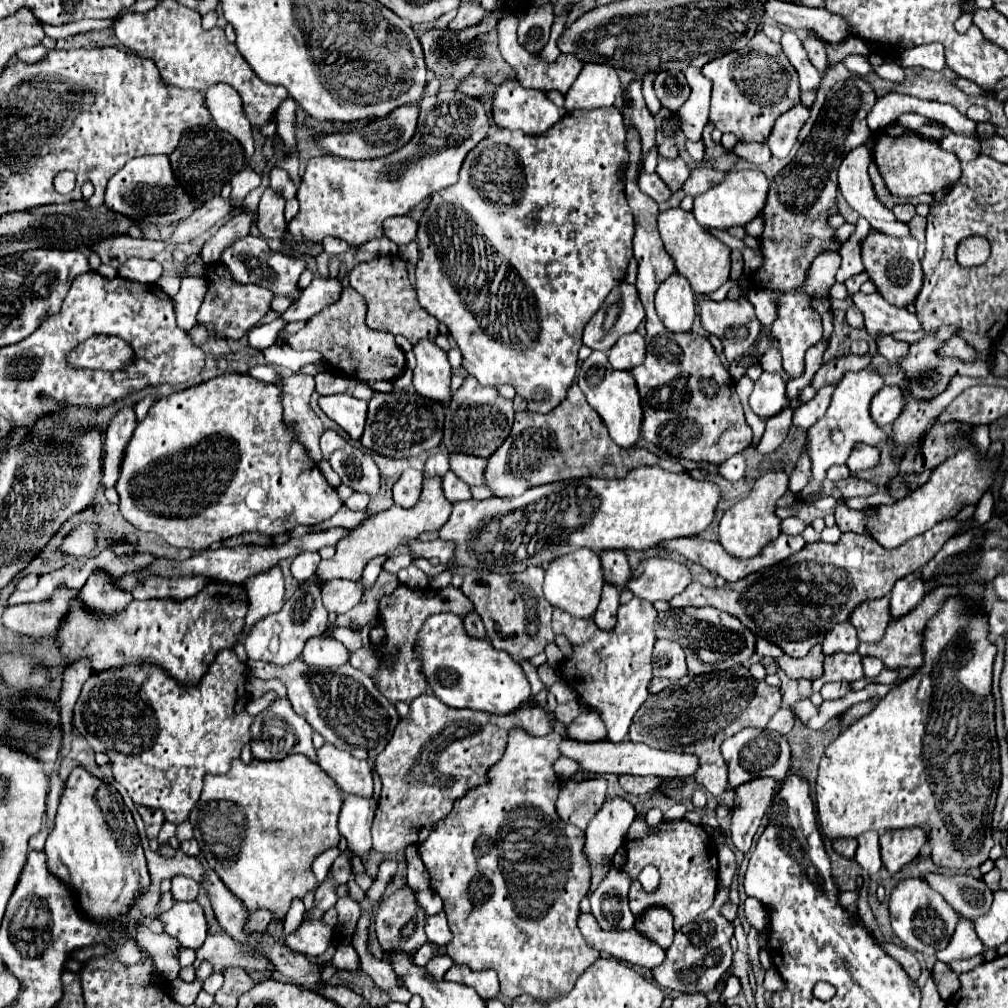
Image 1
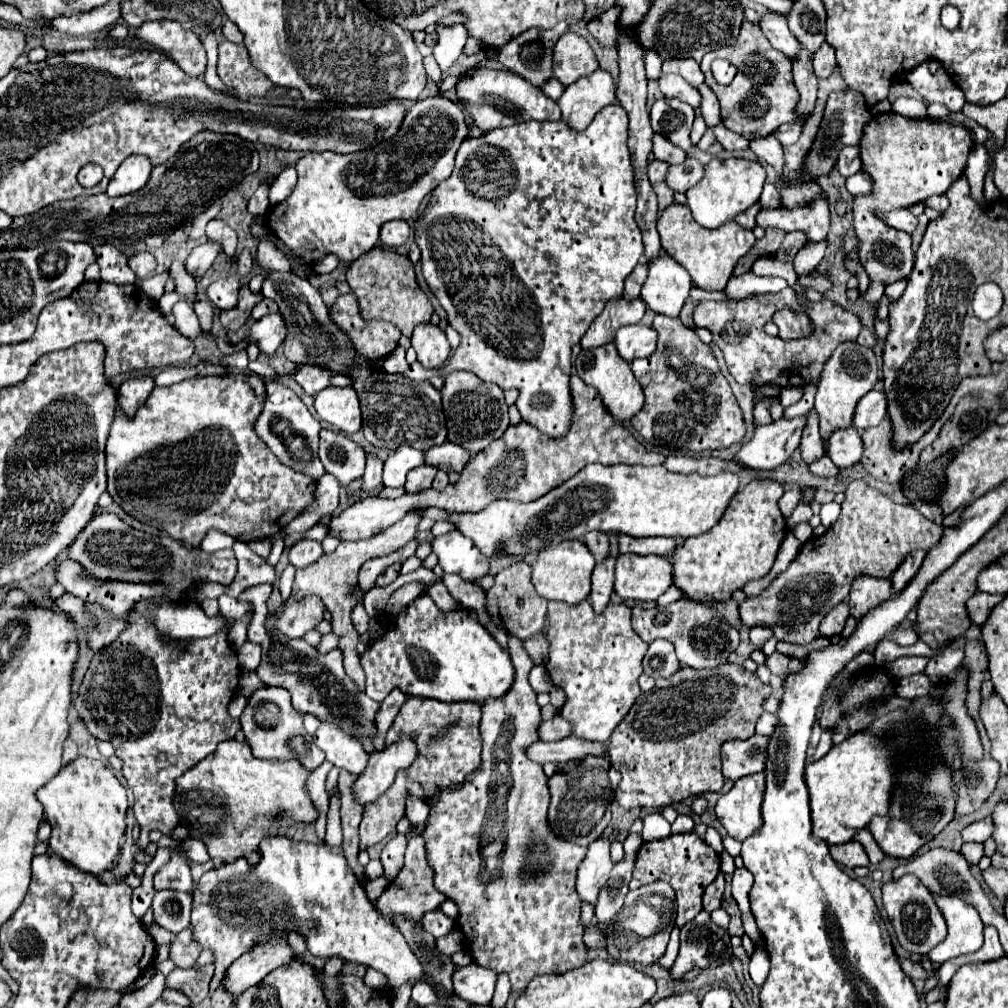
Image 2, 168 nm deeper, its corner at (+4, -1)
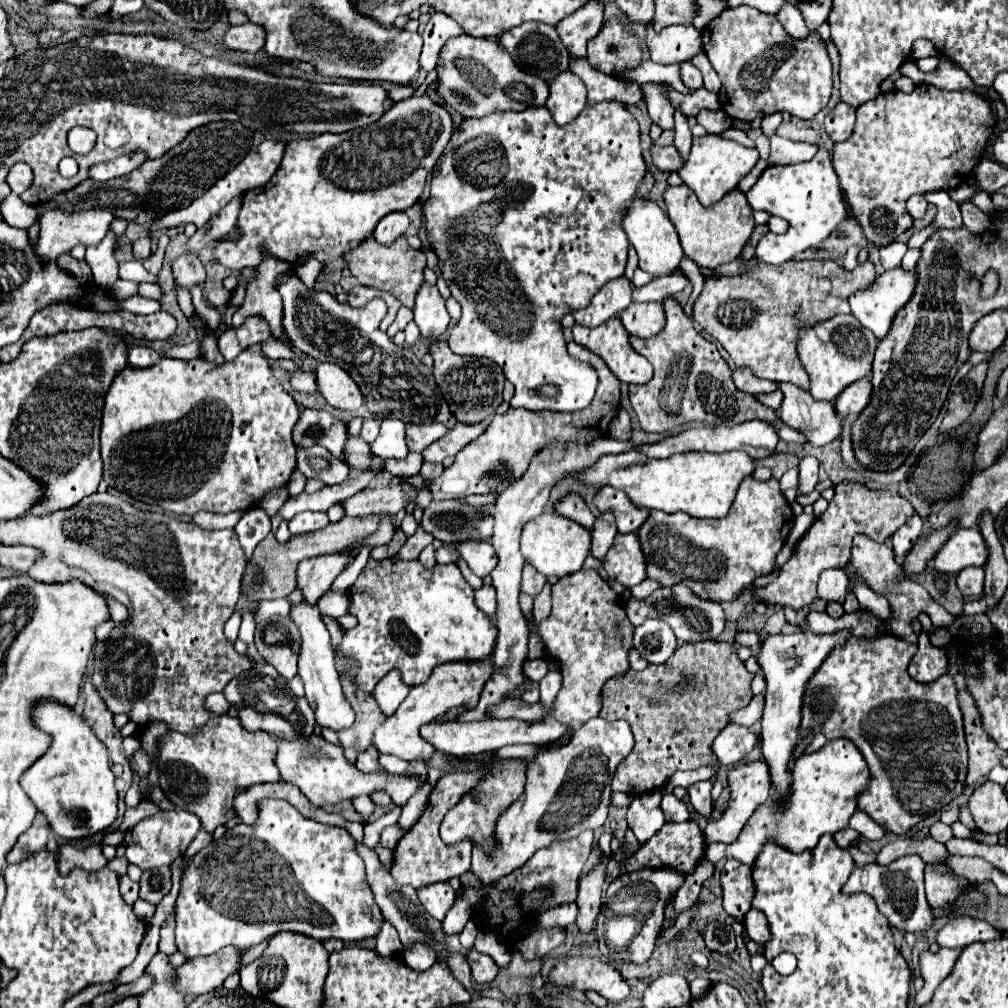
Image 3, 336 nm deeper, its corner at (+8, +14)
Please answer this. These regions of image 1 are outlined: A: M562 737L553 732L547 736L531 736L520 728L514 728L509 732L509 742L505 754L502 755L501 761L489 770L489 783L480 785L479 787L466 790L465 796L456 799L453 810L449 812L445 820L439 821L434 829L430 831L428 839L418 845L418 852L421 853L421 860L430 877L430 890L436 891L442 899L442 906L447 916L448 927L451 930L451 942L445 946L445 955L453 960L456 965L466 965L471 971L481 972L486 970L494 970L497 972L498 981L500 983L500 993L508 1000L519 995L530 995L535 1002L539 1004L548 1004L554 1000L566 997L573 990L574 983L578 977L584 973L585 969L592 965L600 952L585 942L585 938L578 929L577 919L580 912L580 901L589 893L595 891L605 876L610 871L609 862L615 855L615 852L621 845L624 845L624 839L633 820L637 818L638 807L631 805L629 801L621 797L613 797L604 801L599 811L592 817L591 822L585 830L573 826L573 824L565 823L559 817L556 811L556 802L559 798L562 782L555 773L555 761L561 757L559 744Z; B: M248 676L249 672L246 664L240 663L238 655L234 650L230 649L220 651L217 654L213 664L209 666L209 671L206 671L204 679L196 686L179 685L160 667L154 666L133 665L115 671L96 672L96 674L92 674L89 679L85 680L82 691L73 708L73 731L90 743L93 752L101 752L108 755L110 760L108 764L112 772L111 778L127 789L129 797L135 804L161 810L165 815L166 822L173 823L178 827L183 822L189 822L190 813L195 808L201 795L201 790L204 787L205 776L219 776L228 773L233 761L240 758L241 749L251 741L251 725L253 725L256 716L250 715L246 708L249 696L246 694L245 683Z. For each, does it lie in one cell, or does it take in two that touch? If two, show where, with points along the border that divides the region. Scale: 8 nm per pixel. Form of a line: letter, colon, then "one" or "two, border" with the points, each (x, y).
A: two, border (584, 830), (582, 851), (589, 865), (589, 873), (591, 875), (589, 879), (590, 892)
B: one

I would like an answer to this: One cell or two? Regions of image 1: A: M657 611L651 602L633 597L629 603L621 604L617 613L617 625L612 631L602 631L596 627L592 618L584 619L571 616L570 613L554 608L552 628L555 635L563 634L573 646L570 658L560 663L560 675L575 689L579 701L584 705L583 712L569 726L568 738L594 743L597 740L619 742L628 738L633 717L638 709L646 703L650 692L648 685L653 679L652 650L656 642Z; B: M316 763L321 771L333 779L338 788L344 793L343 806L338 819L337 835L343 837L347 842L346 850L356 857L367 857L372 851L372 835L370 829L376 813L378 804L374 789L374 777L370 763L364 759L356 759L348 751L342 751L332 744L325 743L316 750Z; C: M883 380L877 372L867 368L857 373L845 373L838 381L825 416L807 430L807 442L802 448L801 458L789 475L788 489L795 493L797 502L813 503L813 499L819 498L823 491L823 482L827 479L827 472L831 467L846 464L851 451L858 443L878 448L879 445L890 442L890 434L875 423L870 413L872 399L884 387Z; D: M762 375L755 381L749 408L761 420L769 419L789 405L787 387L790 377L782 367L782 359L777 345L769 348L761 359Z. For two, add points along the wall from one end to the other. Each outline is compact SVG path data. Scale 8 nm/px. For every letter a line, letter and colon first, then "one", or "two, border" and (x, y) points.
A: two, border (584, 706), (593, 709), (600, 717), (605, 725), (608, 739)
B: two, border (344, 795), (355, 794), (365, 798), (376, 797)
C: two, border (805, 447), (805, 454), (810, 463), (810, 476), (804, 486), (795, 493)
D: two, border (763, 371), (776, 373), (786, 383)

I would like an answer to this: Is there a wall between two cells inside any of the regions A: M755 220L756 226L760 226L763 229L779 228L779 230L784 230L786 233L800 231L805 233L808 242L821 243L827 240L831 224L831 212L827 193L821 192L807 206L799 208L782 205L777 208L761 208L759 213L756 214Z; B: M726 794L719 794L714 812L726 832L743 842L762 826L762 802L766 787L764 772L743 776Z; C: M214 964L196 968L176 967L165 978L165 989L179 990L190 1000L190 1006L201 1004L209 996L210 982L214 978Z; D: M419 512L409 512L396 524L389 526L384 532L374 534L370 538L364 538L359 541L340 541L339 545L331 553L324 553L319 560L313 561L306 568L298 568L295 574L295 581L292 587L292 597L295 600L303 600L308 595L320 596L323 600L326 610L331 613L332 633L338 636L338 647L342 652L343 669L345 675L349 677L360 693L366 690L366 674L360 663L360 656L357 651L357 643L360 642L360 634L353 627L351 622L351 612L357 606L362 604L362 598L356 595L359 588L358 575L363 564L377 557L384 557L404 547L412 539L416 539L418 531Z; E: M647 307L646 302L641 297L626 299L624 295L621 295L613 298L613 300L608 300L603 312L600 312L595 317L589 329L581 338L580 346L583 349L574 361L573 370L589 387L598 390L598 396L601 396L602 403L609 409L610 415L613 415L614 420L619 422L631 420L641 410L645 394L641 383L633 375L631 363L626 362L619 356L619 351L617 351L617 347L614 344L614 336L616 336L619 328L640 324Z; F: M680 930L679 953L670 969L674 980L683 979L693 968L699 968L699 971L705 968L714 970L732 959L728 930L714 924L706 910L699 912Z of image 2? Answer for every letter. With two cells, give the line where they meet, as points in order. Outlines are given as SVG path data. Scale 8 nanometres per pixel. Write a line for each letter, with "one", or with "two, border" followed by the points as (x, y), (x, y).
A: one
B: one
C: one
D: one
E: two, border (613, 343), (609, 342), (598, 347), (583, 349)
F: one

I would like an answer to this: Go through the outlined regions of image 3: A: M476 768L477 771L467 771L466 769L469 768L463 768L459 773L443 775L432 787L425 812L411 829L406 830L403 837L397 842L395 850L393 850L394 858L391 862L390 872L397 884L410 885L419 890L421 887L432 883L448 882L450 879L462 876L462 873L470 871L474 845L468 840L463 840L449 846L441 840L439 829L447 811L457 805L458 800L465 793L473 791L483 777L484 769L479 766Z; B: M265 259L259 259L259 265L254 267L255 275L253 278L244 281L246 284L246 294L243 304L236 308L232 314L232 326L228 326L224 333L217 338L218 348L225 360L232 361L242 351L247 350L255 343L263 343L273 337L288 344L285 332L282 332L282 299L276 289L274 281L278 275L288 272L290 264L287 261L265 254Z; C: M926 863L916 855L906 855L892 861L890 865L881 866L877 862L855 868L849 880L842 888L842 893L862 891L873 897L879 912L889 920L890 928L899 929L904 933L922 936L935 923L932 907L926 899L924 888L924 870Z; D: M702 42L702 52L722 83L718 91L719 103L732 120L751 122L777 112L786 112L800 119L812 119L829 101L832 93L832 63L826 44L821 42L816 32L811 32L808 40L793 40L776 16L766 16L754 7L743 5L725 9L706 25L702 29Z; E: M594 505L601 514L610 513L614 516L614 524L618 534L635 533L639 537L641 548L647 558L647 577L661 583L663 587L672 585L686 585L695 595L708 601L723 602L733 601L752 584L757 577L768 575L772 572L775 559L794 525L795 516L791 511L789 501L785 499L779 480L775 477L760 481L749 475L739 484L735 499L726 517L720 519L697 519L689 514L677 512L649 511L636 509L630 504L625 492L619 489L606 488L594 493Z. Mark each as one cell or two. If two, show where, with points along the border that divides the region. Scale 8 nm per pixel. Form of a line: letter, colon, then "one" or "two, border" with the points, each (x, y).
A: one
B: two, border (232, 326), (240, 325), (249, 316), (258, 314), (268, 323), (272, 336)
C: one
D: one
E: two, border (650, 511), (647, 519), (635, 533)

